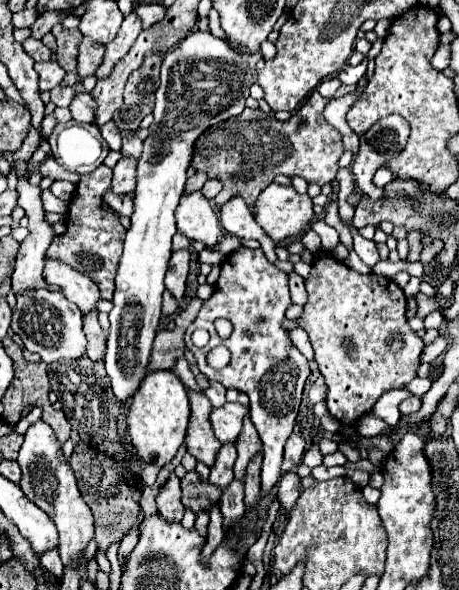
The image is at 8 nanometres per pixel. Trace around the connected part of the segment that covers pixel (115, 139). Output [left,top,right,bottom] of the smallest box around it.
[100,120,122,150]

